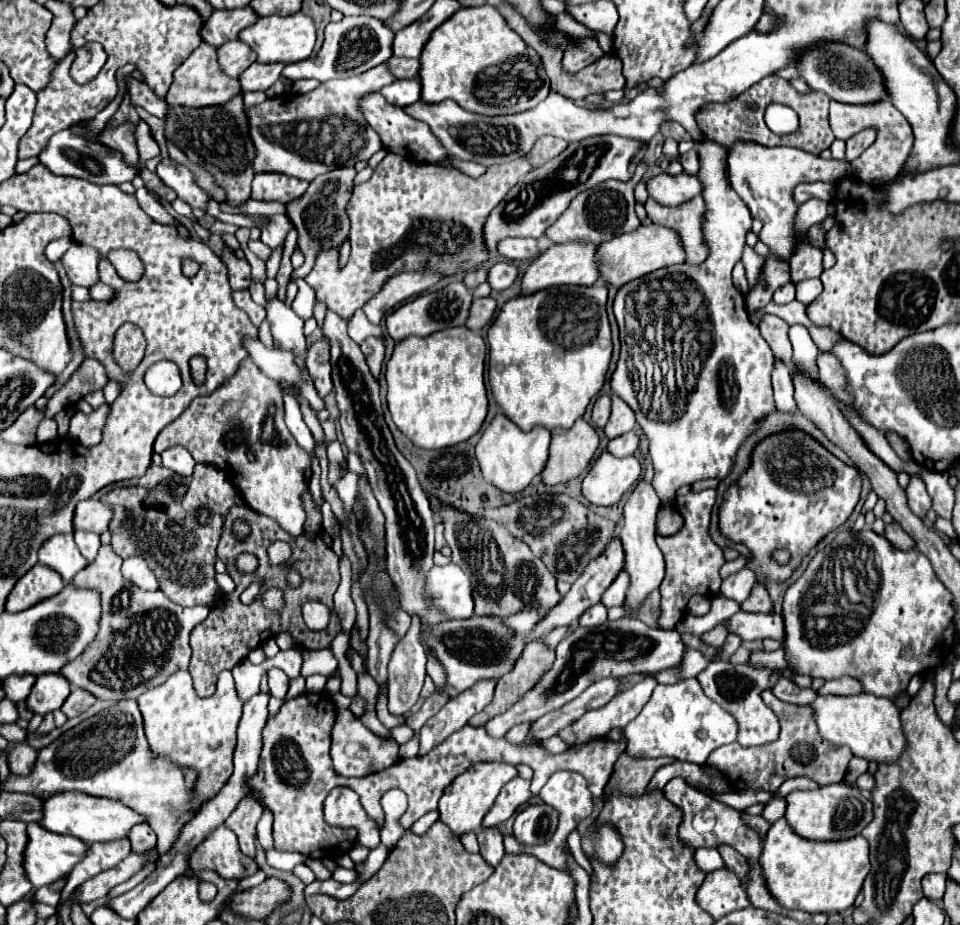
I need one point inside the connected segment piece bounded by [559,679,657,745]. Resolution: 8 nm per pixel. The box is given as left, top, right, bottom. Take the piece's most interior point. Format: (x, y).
(618, 712)

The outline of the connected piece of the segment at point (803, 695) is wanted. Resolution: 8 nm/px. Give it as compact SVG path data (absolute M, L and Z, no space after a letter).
M785 677L775 683L773 693L775 693L777 699L781 699L785 703L795 703L795 705L809 705L817 697L813 689L801 689L801 687L797 687L795 683L791 683Z

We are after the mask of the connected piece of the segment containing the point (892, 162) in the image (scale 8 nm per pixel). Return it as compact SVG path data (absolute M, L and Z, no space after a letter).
M831 101L831 109L829 109L829 123L831 123L831 129L833 129L837 139L846 141L851 135L855 135L855 133L859 133L863 129L875 129L877 131L875 145L865 149L865 153L861 157L851 161L853 173L859 179L863 179L865 183L869 183L869 185L887 183L887 181L895 179L899 169L903 167L909 151L911 151L911 143L913 143L913 131L911 131L911 125L907 123L907 119L891 105L891 101L873 103L871 107L855 107L855 105L851 105L849 111L847 109L841 111L839 105L843 105L843 103L833 103Z

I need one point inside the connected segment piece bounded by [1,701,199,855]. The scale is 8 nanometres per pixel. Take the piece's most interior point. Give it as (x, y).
(108, 755)

